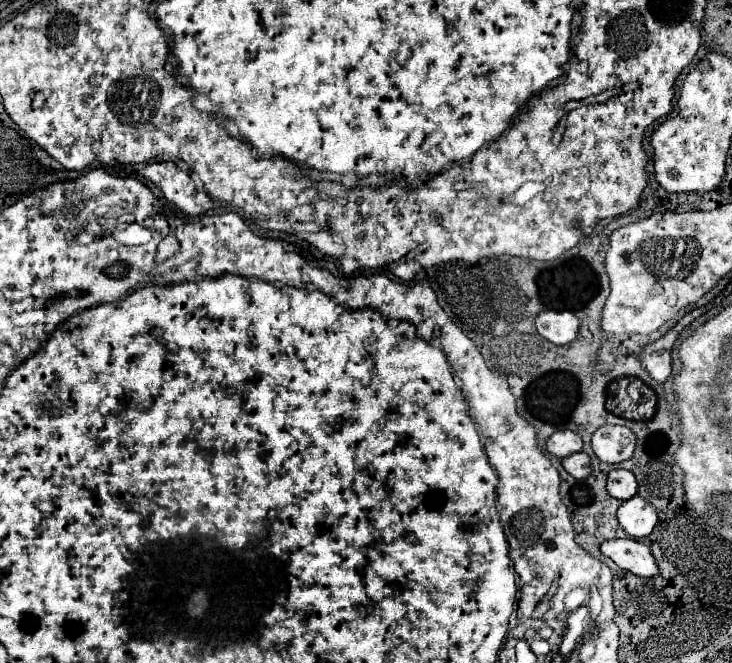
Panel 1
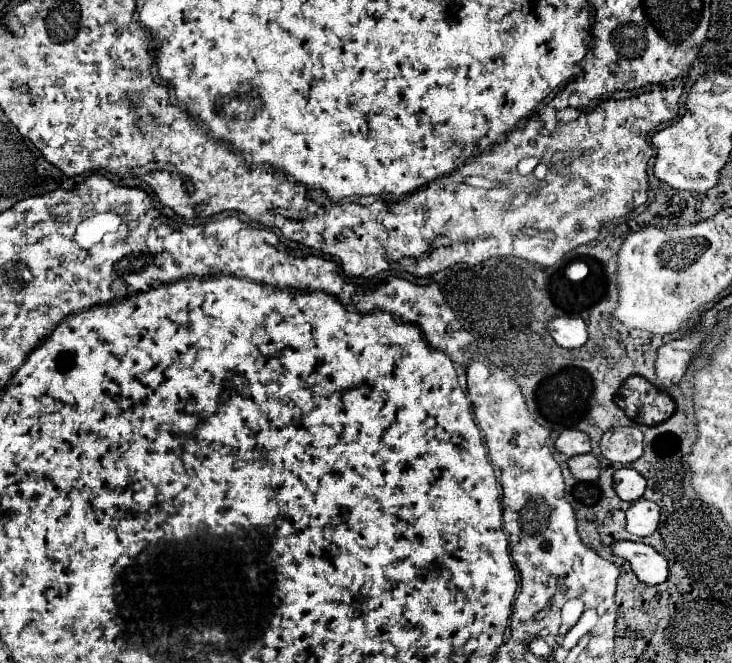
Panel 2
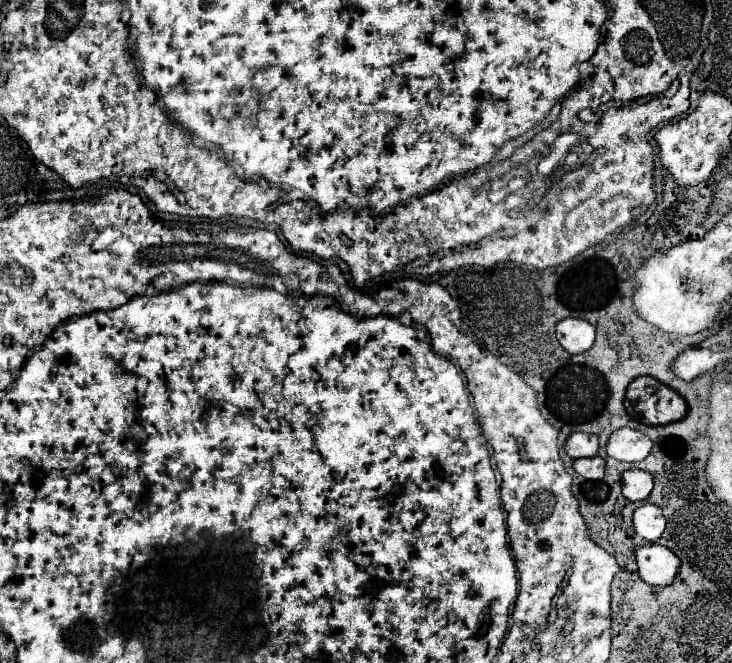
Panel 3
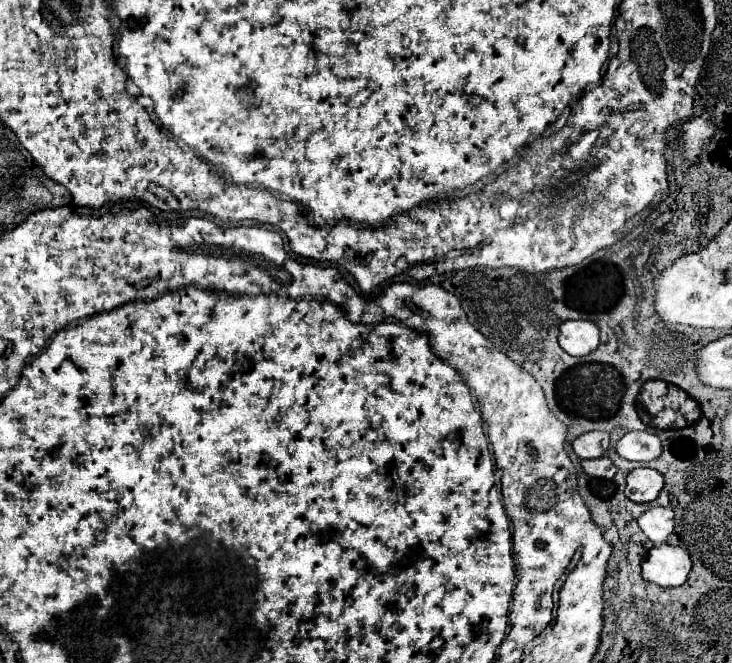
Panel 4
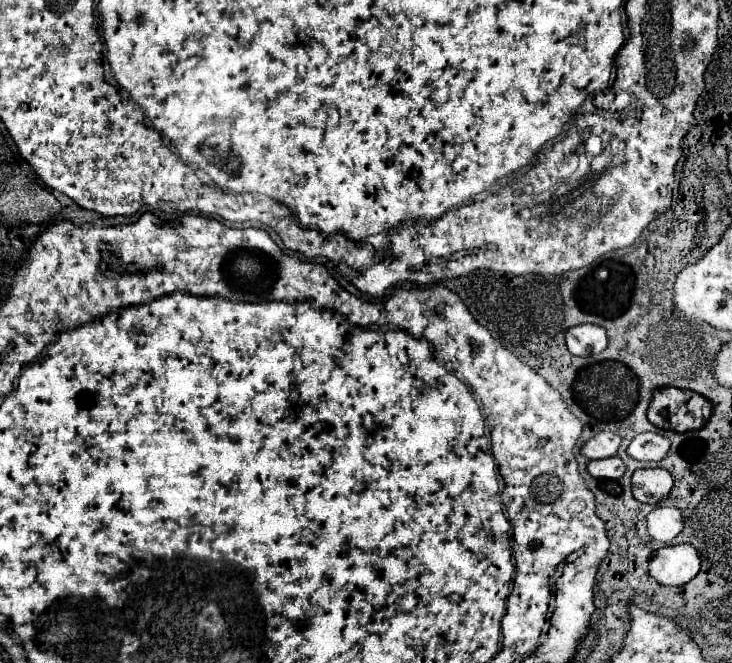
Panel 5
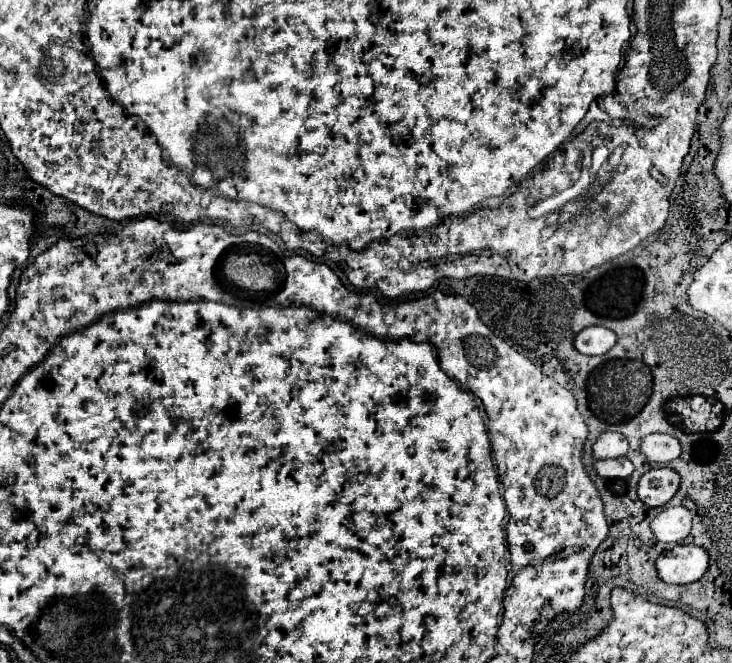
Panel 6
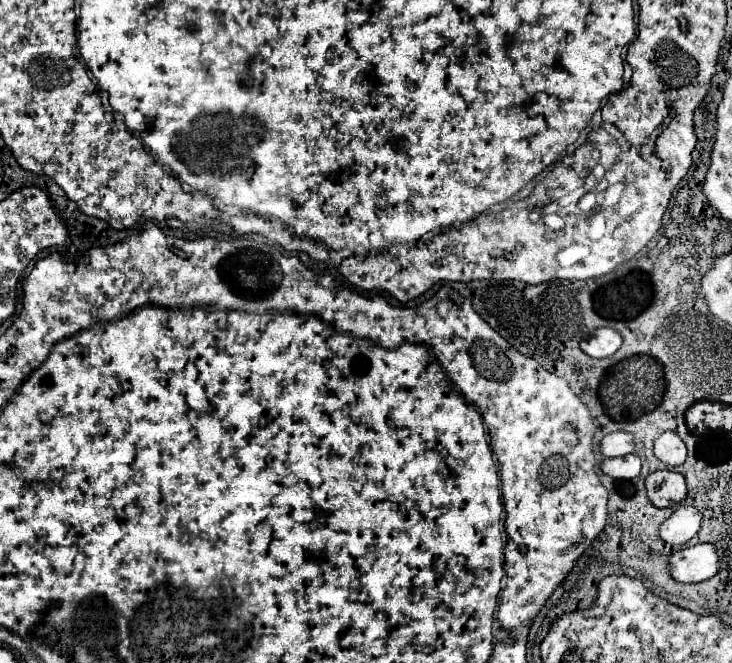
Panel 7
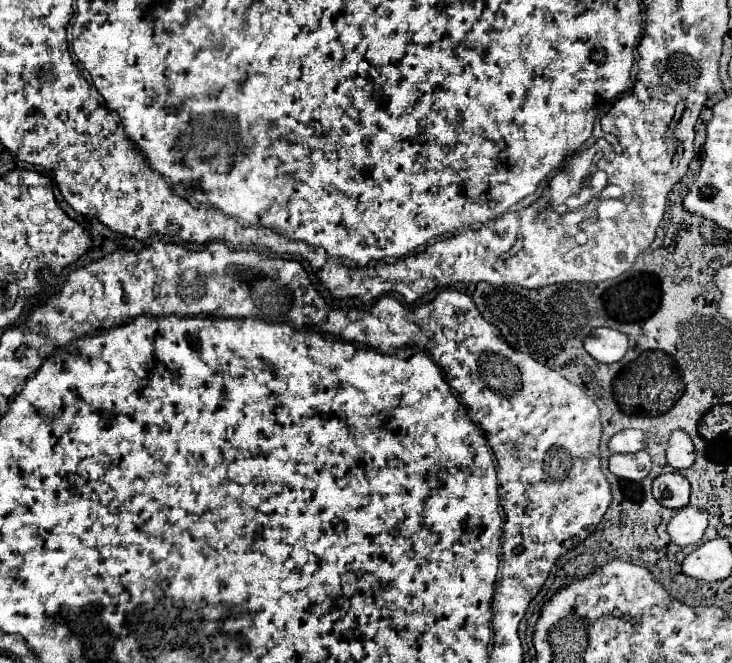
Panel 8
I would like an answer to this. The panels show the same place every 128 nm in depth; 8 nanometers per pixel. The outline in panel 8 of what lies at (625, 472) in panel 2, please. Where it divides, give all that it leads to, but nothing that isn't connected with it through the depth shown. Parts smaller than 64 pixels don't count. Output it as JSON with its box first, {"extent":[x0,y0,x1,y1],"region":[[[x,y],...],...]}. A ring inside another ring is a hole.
{"extent":[654,474,690,510],"region":[[[662,474],[654,480],[654,498],[672,510],[680,510],[688,504],[688,494],[690,494],[690,484],[686,478],[680,474]]]}

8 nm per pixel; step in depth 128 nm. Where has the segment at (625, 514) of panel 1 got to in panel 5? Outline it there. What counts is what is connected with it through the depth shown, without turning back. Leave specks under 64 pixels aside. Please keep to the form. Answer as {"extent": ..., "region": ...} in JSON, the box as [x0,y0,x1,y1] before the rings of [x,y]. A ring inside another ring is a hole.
{"extent":[648,506,684,542],"region":[[[656,506],[648,514],[648,534],[658,542],[670,542],[684,530],[684,518],[678,508]]]}

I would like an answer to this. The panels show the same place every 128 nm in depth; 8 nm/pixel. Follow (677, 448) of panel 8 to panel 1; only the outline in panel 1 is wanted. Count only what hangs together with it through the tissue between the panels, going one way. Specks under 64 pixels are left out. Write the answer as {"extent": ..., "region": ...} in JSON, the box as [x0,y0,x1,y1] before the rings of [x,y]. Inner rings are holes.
{"extent":[592,426,636,464],"region":[[[600,426],[592,436],[592,450],[602,462],[620,464],[632,458],[636,440],[636,434],[626,426]]]}

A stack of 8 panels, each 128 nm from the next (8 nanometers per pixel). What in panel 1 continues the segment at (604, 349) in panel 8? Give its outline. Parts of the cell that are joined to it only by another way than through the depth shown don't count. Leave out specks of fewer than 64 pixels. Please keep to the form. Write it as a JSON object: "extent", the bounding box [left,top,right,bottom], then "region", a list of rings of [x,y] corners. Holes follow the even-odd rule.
{"extent":[536,310,580,346],"region":[[[546,310],[546,312],[538,314],[536,328],[538,328],[540,336],[550,340],[552,344],[564,346],[578,338],[580,320],[576,318],[574,312],[568,312],[568,310],[564,310],[564,312]]]}

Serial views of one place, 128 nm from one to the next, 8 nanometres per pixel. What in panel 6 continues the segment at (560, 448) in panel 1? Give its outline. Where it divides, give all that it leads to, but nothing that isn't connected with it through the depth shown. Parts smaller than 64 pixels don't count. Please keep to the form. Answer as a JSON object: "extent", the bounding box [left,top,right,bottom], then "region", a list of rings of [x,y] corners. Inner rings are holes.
{"extent":[594,432,628,460],"region":[[[606,432],[602,434],[594,444],[594,458],[606,460],[606,458],[620,458],[628,452],[628,440],[618,432]]]}

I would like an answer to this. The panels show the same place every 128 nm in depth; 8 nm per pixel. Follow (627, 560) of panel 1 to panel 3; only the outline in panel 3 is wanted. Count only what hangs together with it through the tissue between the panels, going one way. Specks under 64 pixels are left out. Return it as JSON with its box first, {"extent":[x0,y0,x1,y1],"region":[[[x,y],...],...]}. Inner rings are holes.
{"extent":[636,544,680,586],"region":[[[660,544],[636,548],[636,562],[640,578],[652,586],[672,584],[680,570],[680,558]]]}

